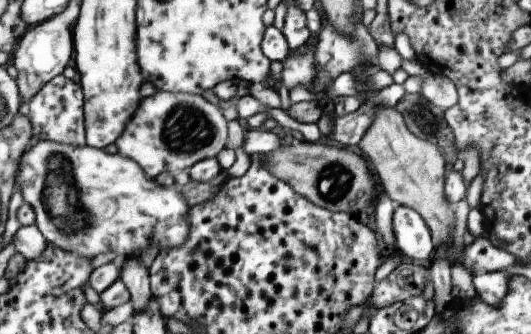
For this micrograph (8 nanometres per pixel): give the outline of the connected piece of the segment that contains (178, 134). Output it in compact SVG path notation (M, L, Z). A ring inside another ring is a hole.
M157 91L140 99L114 144L117 154L133 160L149 180L154 180L161 172L174 175L201 159L215 158L224 148L226 138L226 120L221 111L202 96Z

